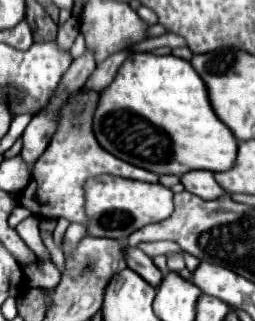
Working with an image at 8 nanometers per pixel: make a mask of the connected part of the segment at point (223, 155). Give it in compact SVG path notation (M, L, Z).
M132 53L124 65L120 65L120 71L116 73L116 79L110 83L110 87L100 91L100 103L92 119L92 131L96 131L100 147L104 147L108 153L156 175L170 173L180 177L192 169L206 169L214 173L228 171L234 165L238 149L238 141L232 131L212 111L204 81L196 75L188 61L174 55L160 57L154 53Z

